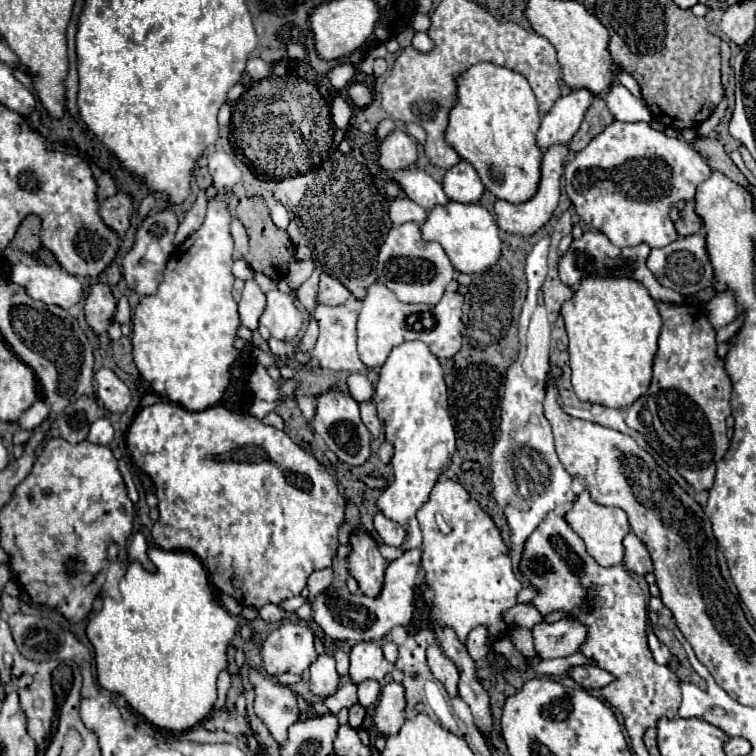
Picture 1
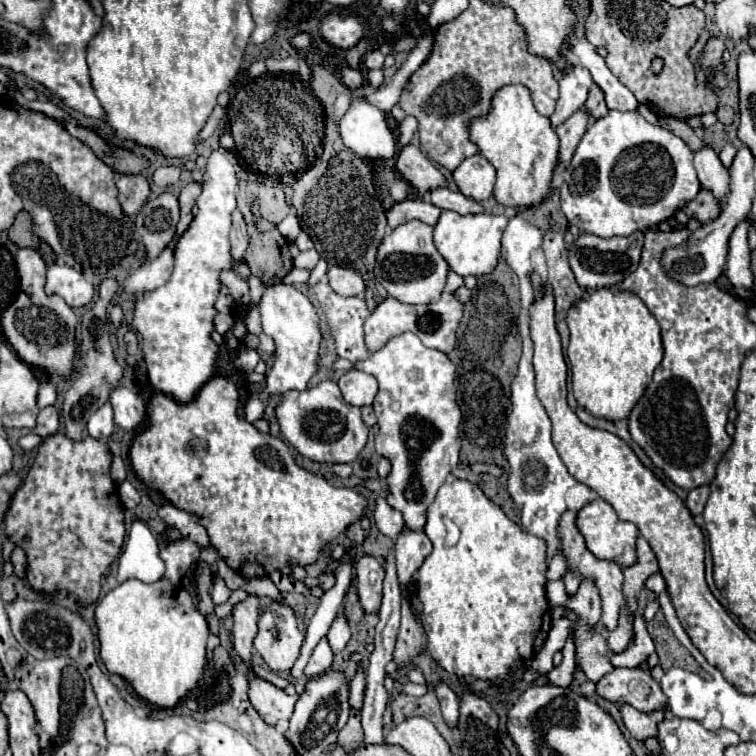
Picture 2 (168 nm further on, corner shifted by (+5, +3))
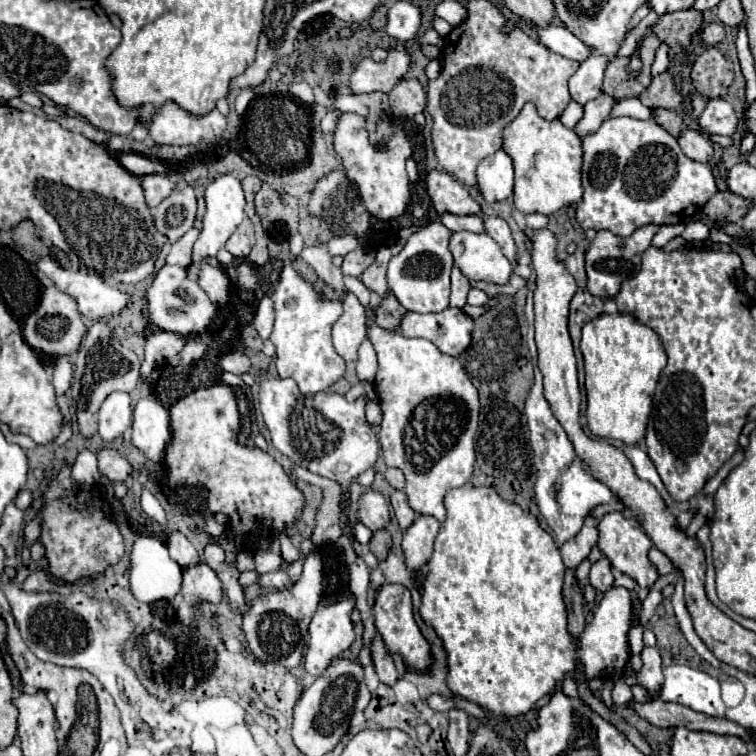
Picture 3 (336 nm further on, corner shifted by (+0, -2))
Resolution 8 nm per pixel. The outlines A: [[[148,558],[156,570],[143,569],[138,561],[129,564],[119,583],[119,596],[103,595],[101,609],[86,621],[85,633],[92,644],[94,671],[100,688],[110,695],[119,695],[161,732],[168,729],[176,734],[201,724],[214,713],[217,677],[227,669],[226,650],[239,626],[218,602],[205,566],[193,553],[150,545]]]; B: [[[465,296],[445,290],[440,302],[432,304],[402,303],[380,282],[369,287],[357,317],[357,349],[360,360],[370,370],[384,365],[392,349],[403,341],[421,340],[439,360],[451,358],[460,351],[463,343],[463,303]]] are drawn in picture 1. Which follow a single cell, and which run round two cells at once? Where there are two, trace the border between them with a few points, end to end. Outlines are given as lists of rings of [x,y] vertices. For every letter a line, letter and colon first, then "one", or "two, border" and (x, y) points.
A: one
B: one

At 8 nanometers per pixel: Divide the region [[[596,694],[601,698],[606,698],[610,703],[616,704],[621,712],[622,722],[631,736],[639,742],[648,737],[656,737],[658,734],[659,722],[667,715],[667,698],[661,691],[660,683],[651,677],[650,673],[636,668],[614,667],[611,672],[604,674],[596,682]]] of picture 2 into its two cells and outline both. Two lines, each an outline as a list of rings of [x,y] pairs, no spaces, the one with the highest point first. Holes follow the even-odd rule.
[[[614,667],[596,685],[596,694],[616,705],[630,704],[641,712],[654,712],[667,706],[667,698],[661,691],[660,683],[638,667]]]
[[[618,703],[616,707],[621,712],[620,715],[625,728],[639,742],[651,736],[656,737],[659,722],[664,720],[667,715],[666,709],[663,708],[654,710],[654,712],[641,712],[630,704]]]

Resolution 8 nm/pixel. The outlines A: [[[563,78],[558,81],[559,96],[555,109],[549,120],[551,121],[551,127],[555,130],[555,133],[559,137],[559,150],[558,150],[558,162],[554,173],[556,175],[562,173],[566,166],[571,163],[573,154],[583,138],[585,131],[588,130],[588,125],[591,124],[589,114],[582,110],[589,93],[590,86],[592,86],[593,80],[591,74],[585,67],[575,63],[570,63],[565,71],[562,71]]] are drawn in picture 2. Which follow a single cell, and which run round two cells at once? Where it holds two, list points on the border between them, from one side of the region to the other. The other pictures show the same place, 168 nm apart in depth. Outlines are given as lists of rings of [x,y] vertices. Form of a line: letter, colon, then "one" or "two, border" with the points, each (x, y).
A: two, border (581, 110), (575, 111), (554, 129)

